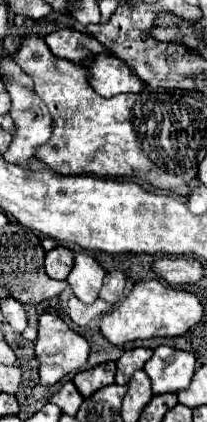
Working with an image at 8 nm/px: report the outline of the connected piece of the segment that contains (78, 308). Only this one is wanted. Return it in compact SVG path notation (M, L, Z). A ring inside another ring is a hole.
M71 297L69 299L69 317L73 319L73 323L77 325L87 325L91 319L99 317L101 313L107 313L111 309L111 303L103 301L103 299L97 299L95 303L87 305L87 303L81 303L79 299Z

